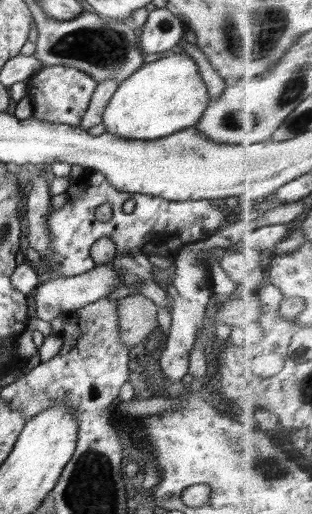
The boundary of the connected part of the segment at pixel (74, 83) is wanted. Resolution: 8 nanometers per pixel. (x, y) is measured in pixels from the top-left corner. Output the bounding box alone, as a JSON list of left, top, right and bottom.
[26,65,97,127]

